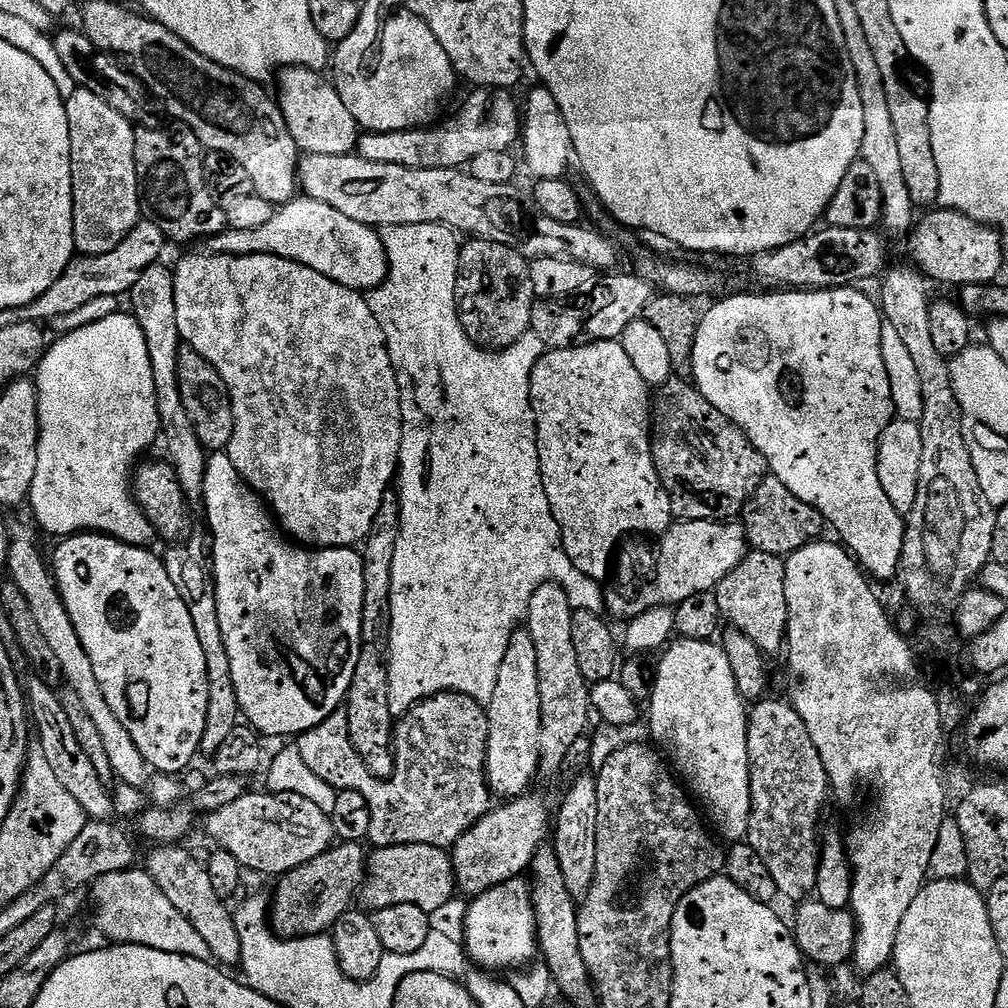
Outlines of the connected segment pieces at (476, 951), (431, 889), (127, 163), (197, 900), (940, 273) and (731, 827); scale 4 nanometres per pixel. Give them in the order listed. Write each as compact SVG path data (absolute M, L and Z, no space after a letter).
M527 879L507 880L479 893L464 916L462 943L469 961L484 970L520 968L538 956L536 907L532 904L533 885Z
M395 844L389 848L376 848L369 855L358 904L361 909L373 913L386 906L409 904L435 914L451 902L455 892L458 892L456 865L445 849L433 844Z
M78 86L65 104L70 122L75 246L81 255L100 256L114 250L142 216L142 189L134 158L136 128L93 87Z
M179 843L156 844L148 852L147 872L162 886L162 894L190 918L190 924L202 934L206 946L210 946L212 960L224 964L239 965L242 958L242 938L239 937L238 926L233 909L228 909L229 901L214 890L214 882L210 882L210 874L203 863L200 864Z
M941 207L940 212L932 212L928 217L921 219L910 233L912 239L911 263L924 273L929 281L937 280L940 284L986 284L991 285L992 280L1004 268L1004 244L999 231L993 225L979 220L972 220L965 212L958 212L954 208Z
M683 638L669 643L664 654L664 661L656 672L656 685L653 683L650 688L652 709L648 712L648 724L652 727L652 736L657 745L665 744L672 751L675 767L678 772L680 767L679 775L686 784L688 779L691 795L712 811L715 831L720 831L729 842L743 841L752 813L749 709L740 697L730 658L726 658L719 643Z

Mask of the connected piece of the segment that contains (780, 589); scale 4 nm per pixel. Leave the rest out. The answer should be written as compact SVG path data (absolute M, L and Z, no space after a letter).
M759 550L749 551L748 555L744 557L744 561L738 566L734 566L734 570L730 574L726 574L726 578L722 578L722 582L714 590L718 598L721 617L729 625L746 634L754 642L754 646L758 646L758 650L762 650L765 657L768 658L772 658L772 655L779 648L781 651L785 647L786 637L788 635L786 570L784 569L784 563L785 561L781 557L775 556L770 552L761 552Z

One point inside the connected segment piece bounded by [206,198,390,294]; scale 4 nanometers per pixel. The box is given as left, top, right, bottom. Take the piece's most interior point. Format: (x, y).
(306, 231)

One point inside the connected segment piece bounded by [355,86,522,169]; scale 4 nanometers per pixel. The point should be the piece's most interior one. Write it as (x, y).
(490, 120)

